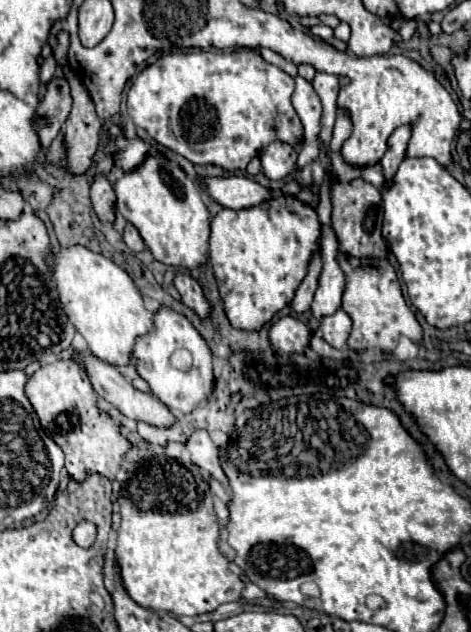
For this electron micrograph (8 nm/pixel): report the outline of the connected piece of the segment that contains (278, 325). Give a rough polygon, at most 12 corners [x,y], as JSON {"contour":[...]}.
{"contour":[[295,317],[269,327],[273,349],[303,353],[311,331]]}

